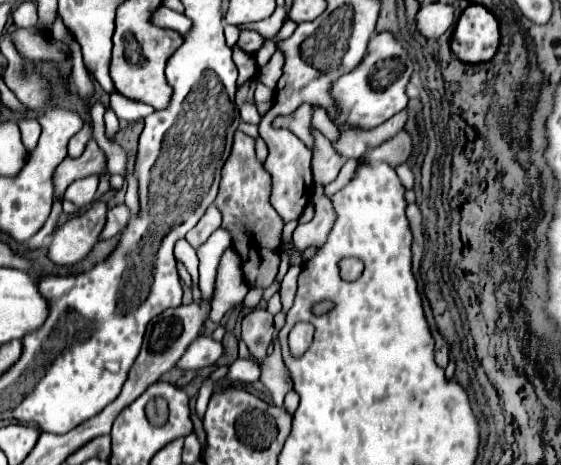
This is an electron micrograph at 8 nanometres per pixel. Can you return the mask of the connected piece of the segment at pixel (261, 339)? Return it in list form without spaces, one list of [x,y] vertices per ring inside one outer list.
[[[254,308],[242,318],[242,340],[250,354],[258,360],[266,358],[266,350],[274,336],[274,316],[266,308]]]

